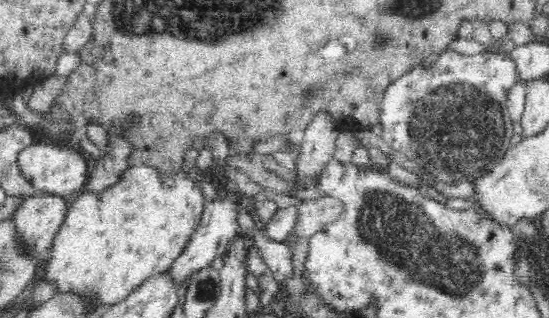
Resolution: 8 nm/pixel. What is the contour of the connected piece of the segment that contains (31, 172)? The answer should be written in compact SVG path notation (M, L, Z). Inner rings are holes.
M40 141L26 147L18 157L19 171L24 180L41 194L74 194L89 181L87 154L70 147L66 142Z

